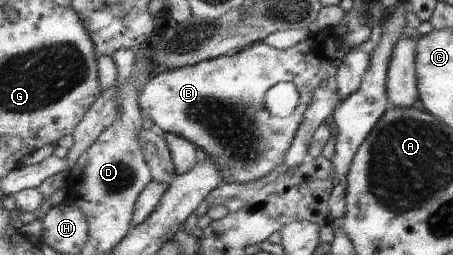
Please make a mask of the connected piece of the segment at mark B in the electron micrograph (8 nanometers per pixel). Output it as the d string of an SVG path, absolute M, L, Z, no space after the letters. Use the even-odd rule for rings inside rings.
M326 27L317 33L309 32L305 41L289 49L277 49L259 42L232 56L221 56L194 66L154 73L140 93L140 108L155 123L159 132L181 135L195 147L204 150L207 158L211 157L219 165L227 183L249 183L269 177L269 173L286 166L287 152L304 124L305 113L313 103L313 93L319 85L325 85L325 81L334 80L345 63L345 57L351 53L352 48L343 43L347 33L346 30L342 32L342 27ZM280 83L293 83L301 100L297 109L284 118L274 116L266 106L267 92Z

